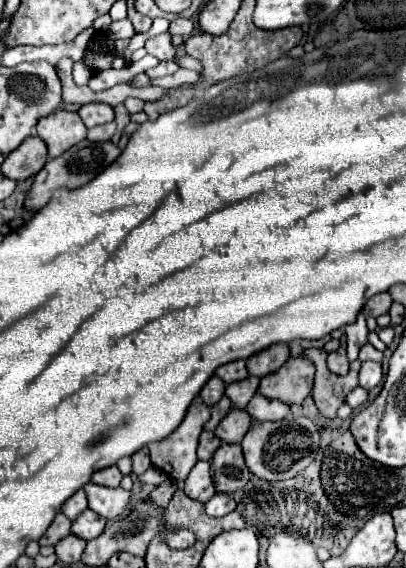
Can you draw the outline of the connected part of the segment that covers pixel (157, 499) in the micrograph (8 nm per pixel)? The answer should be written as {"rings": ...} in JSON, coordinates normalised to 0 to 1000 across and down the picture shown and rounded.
{"rings":[[[411,843],[411,847],[397,850],[392,857],[382,857],[382,864],[367,871],[367,879],[372,879],[382,889],[406,893],[406,889],[416,886],[416,879],[426,875],[431,861],[436,861],[436,850],[431,850],[426,843]]]}

